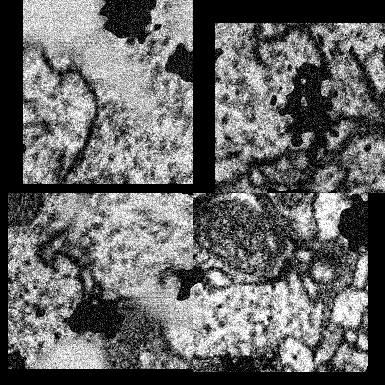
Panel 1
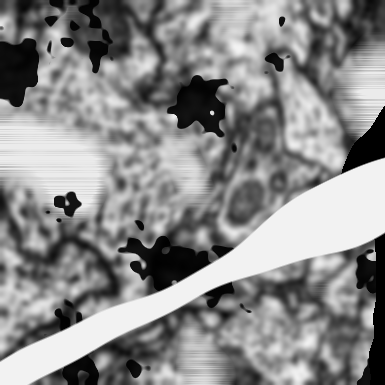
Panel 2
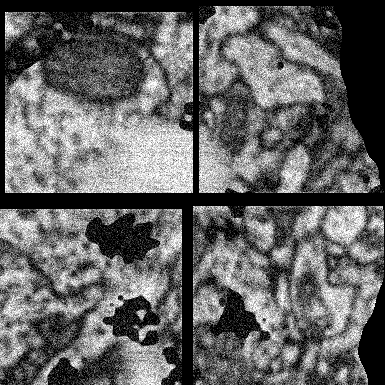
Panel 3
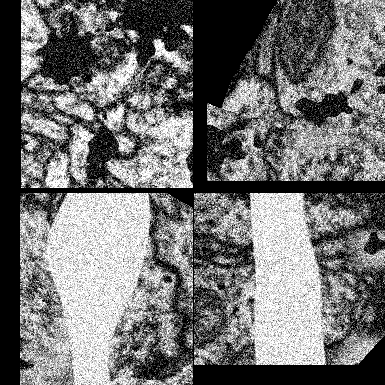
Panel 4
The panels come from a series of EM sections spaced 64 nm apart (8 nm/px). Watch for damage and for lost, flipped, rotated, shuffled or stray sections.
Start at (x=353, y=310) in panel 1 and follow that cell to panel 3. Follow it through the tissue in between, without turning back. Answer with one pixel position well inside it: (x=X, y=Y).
(x=345, y=222)

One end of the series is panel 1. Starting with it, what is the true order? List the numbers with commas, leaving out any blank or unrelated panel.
1, 2, 4, 3

